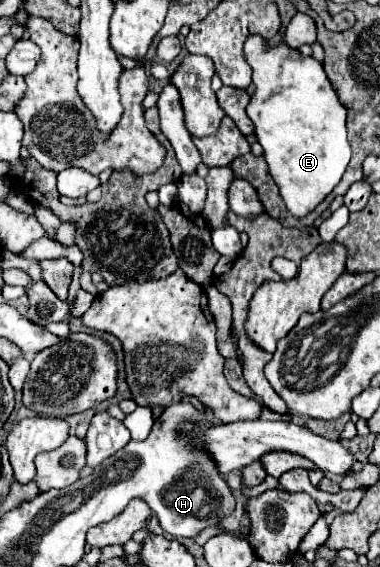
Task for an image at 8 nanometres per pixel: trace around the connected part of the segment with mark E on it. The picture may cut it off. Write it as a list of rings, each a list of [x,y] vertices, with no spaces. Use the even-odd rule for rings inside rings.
[[[259,35],[247,39],[245,55],[247,63],[253,67],[255,91],[247,105],[247,115],[255,125],[253,133],[263,147],[269,175],[277,183],[287,209],[295,217],[305,217],[335,189],[351,159],[351,147],[345,131],[347,109],[339,103],[337,93],[331,89],[323,65],[313,57],[301,57],[299,51],[287,45],[277,45],[275,49],[267,49],[265,39],[259,39]]]

